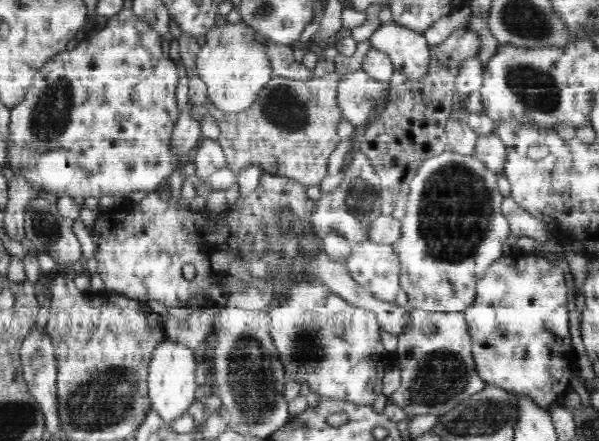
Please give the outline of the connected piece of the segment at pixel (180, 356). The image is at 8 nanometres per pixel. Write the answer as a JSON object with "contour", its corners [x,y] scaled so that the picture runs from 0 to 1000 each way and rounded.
{"contour":[[[279,769],[257,789],[249,823],[245,871],[254,927],[265,937],[270,955],[282,959],[297,950],[321,918],[327,900],[327,882],[331,882],[324,850],[327,850],[327,825],[332,816],[332,798]]]}

